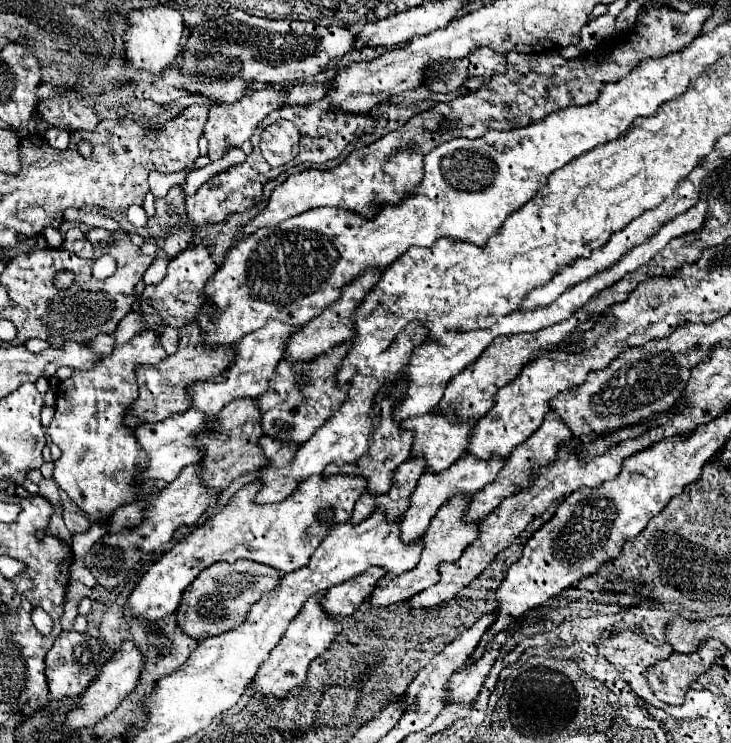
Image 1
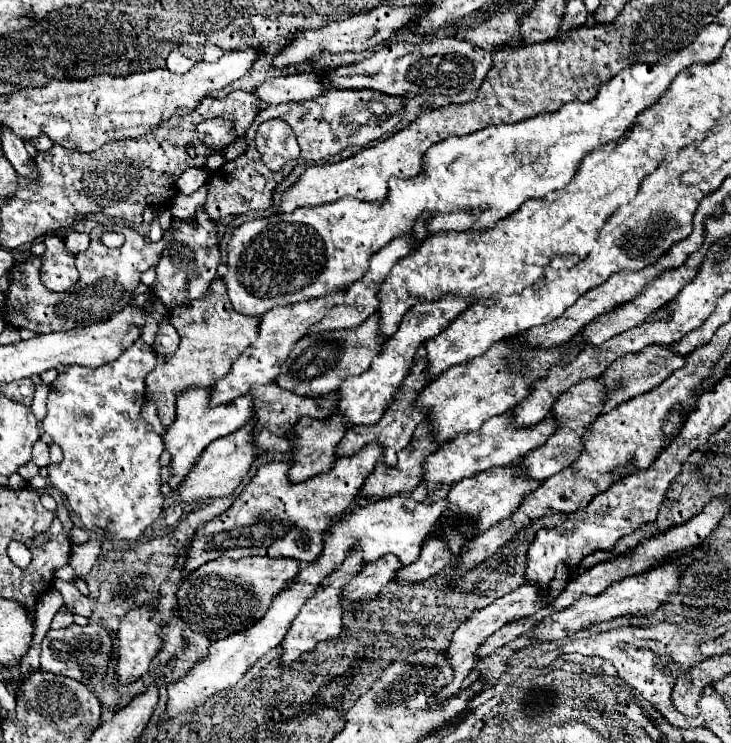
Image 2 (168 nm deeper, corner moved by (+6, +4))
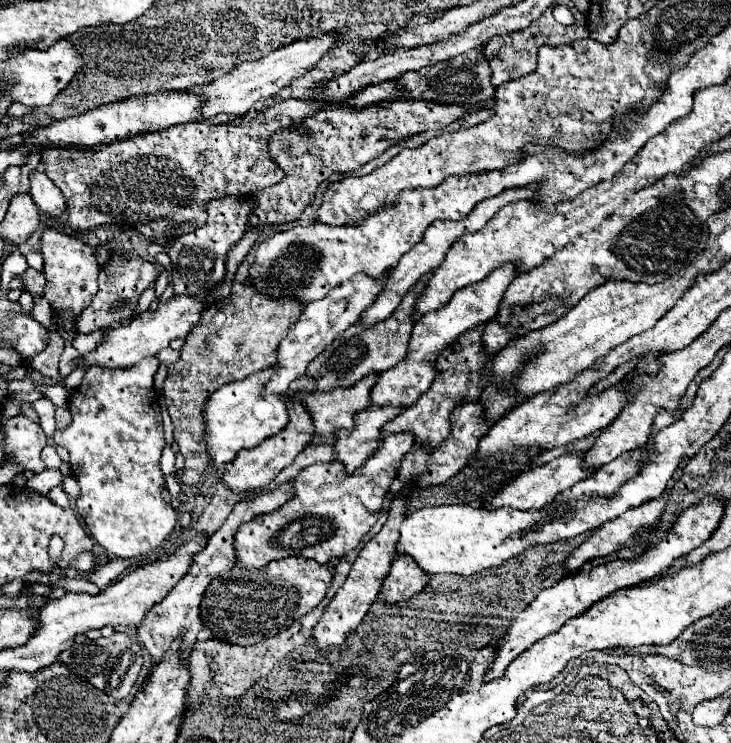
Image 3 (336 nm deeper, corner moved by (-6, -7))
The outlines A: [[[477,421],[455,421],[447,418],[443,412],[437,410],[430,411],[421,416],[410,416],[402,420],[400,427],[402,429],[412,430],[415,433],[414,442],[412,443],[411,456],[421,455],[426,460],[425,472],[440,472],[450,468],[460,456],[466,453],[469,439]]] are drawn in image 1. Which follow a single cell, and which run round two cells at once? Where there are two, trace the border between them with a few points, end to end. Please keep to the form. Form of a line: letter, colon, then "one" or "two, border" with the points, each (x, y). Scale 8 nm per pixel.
A: one

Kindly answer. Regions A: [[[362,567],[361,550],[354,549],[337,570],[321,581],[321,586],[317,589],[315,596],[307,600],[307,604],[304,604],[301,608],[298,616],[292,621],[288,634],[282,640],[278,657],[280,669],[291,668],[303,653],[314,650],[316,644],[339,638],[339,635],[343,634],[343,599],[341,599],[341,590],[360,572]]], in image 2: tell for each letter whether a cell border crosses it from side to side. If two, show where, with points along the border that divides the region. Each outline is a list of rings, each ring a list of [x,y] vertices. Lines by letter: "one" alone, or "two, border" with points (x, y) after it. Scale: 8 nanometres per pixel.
A: one

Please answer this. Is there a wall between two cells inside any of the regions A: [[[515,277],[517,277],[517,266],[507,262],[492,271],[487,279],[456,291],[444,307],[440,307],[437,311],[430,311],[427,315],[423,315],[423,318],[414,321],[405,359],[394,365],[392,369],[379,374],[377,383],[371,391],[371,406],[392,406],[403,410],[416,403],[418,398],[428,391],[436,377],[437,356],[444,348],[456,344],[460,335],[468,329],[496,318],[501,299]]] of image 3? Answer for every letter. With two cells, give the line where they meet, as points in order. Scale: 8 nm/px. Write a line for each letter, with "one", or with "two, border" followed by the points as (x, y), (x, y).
A: one

